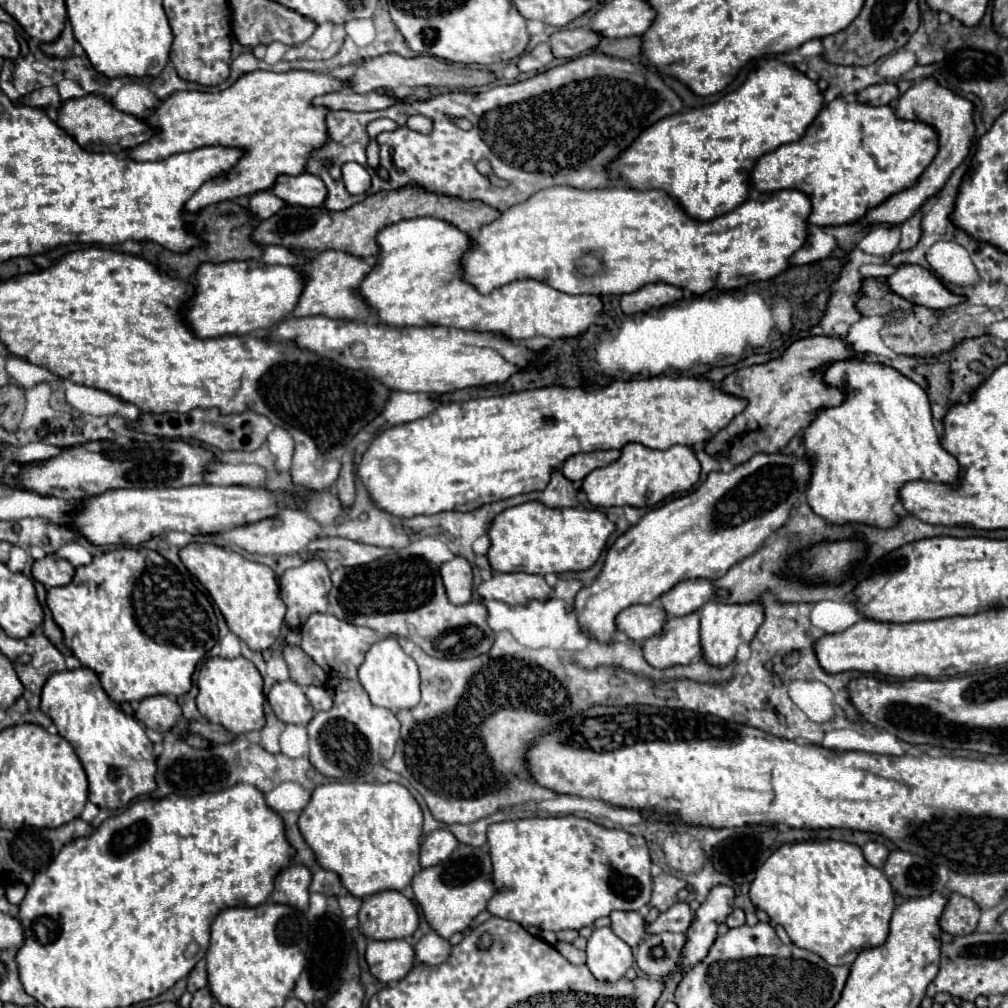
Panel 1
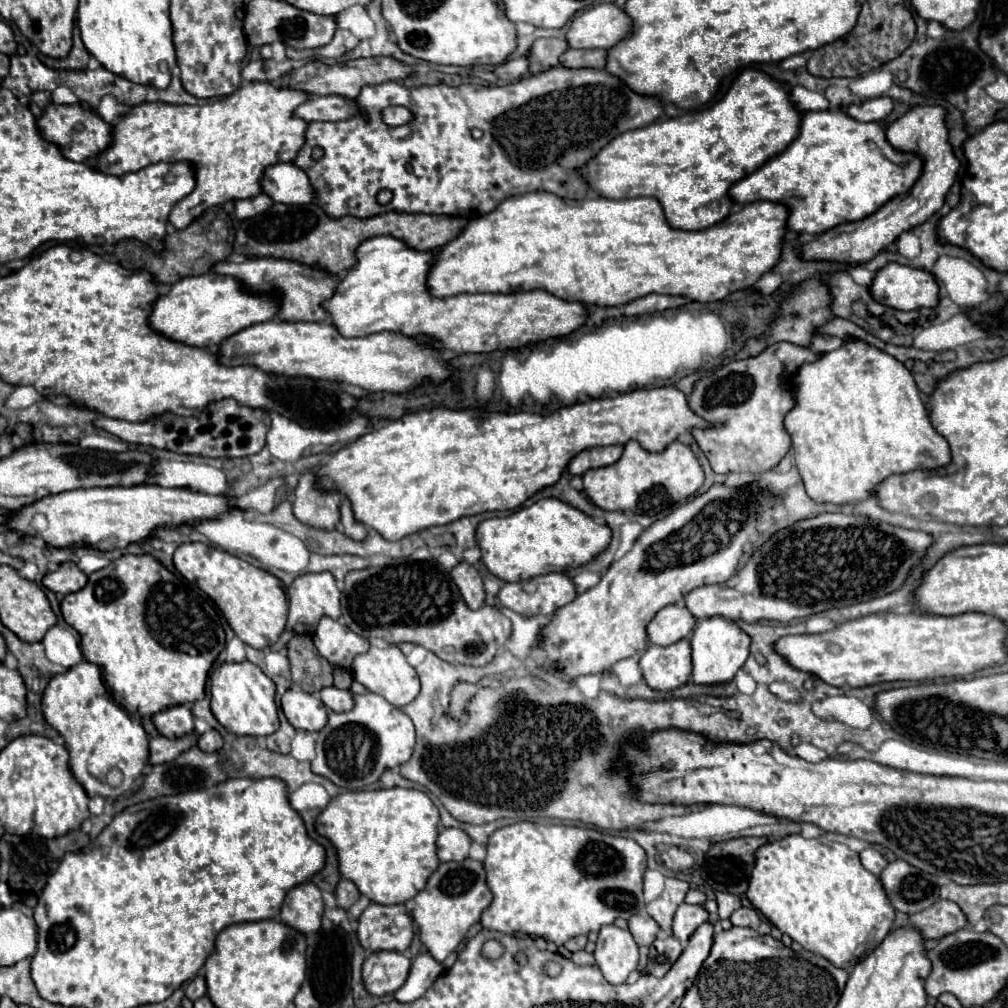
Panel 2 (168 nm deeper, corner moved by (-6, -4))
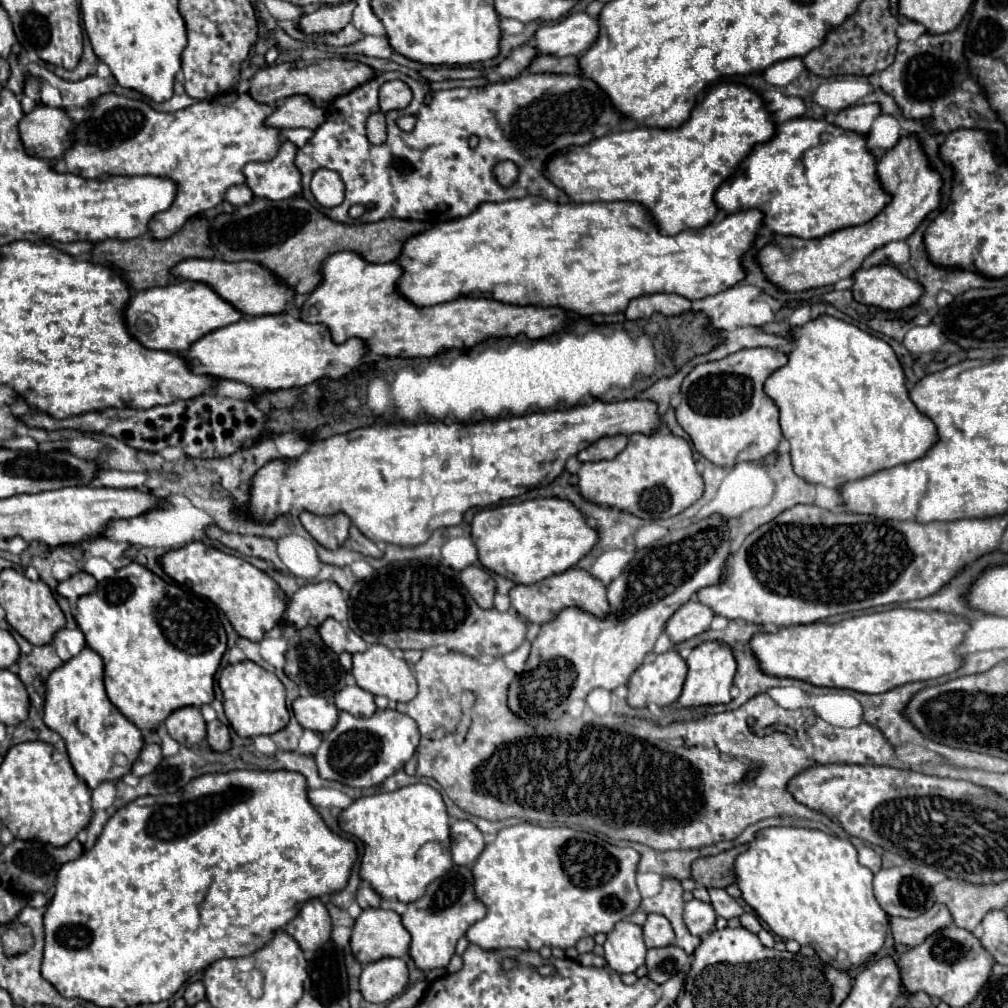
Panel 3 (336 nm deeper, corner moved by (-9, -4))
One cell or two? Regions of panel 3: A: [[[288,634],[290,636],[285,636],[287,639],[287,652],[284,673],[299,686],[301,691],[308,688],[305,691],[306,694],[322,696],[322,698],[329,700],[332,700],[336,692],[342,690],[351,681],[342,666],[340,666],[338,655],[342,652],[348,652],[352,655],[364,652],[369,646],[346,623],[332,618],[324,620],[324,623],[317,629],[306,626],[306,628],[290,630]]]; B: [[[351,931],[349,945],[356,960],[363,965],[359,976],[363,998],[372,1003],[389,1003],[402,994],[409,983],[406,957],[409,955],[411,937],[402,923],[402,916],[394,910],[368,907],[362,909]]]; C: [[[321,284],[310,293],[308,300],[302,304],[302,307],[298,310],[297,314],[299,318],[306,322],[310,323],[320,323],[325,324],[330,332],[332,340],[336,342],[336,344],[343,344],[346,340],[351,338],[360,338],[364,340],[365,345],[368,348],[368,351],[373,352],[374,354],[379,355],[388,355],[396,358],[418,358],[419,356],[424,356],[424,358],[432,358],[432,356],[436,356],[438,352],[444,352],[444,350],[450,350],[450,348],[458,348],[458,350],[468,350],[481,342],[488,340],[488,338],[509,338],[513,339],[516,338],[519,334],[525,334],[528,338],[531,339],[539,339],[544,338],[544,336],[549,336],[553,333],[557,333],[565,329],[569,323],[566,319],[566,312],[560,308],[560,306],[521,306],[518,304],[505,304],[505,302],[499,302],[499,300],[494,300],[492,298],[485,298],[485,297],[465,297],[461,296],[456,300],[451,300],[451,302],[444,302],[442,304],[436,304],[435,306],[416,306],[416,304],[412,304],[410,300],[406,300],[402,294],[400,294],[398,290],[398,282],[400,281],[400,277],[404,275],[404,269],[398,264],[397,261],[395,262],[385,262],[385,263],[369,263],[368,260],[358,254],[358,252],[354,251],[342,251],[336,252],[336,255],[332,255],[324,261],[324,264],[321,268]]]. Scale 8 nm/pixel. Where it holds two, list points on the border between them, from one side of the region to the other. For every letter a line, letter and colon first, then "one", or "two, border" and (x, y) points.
A: two, border (317, 629), (322, 641), (338, 654)
B: two, border (405, 958), (380, 957), (363, 965)
C: one

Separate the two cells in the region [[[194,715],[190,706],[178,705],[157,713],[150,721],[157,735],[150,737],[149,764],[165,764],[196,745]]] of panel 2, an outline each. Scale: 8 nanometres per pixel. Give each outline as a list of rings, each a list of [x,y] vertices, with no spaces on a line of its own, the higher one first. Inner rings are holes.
[[[178,705],[157,713],[150,721],[154,725],[157,734],[174,739],[194,733],[193,717],[190,706]]]
[[[195,732],[174,739],[166,738],[166,736],[160,734],[157,734],[156,737],[150,737],[148,763],[159,765],[174,760],[179,754],[196,745],[197,739],[198,734]]]

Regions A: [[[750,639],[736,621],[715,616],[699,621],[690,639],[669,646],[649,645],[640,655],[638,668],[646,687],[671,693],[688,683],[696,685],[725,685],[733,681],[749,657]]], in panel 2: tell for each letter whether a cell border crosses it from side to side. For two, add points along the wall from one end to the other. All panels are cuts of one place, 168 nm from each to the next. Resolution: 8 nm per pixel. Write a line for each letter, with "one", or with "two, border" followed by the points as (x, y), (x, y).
A: two, border (690, 639), (689, 651), (692, 663), (690, 682)

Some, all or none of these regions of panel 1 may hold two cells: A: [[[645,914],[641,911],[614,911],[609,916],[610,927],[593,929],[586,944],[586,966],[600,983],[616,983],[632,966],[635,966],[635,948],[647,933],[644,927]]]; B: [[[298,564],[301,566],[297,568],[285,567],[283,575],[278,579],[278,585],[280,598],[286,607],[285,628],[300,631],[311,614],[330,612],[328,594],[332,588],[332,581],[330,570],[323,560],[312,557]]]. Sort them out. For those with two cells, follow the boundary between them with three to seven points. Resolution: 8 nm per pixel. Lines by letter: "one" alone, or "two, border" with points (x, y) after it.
A: two, border (610, 926), (621, 938), (633, 950)
B: one

